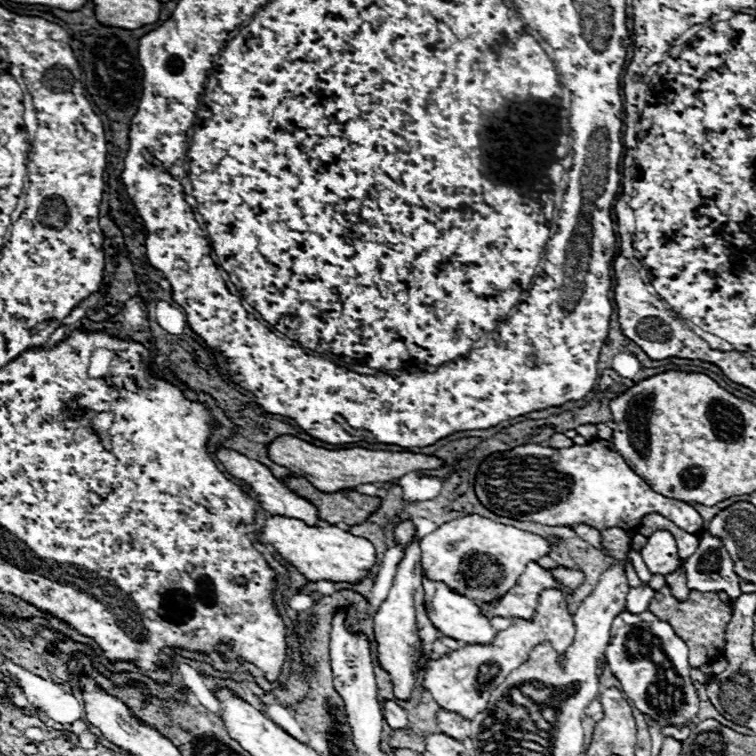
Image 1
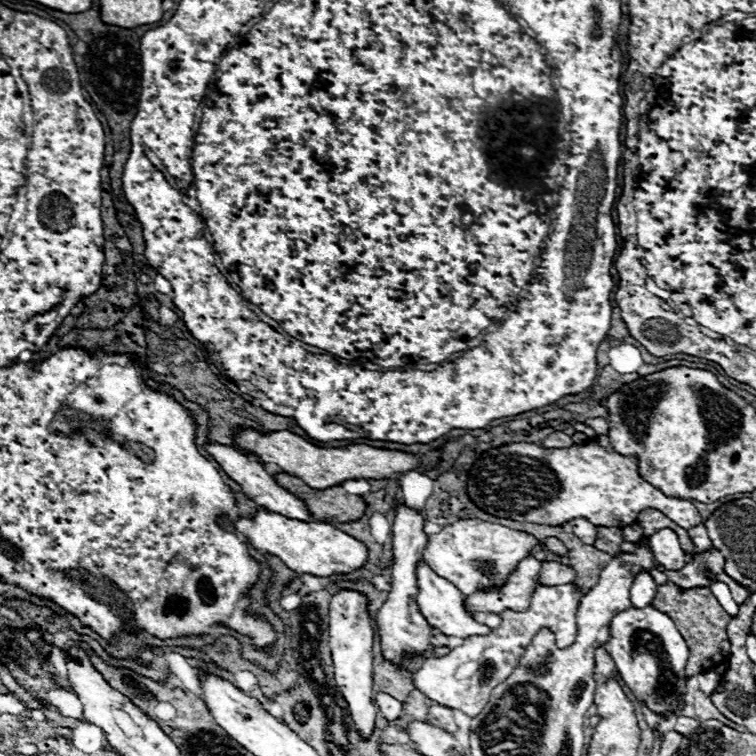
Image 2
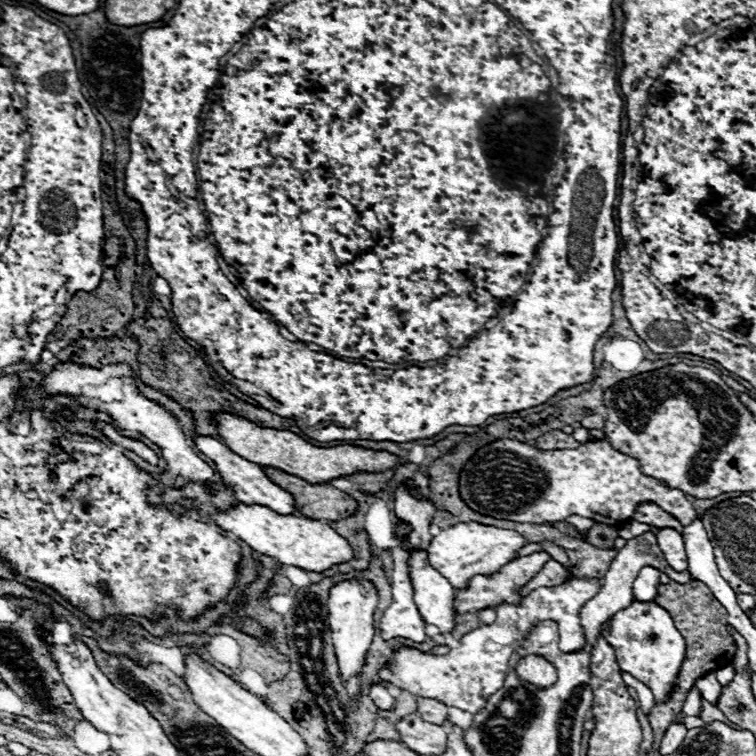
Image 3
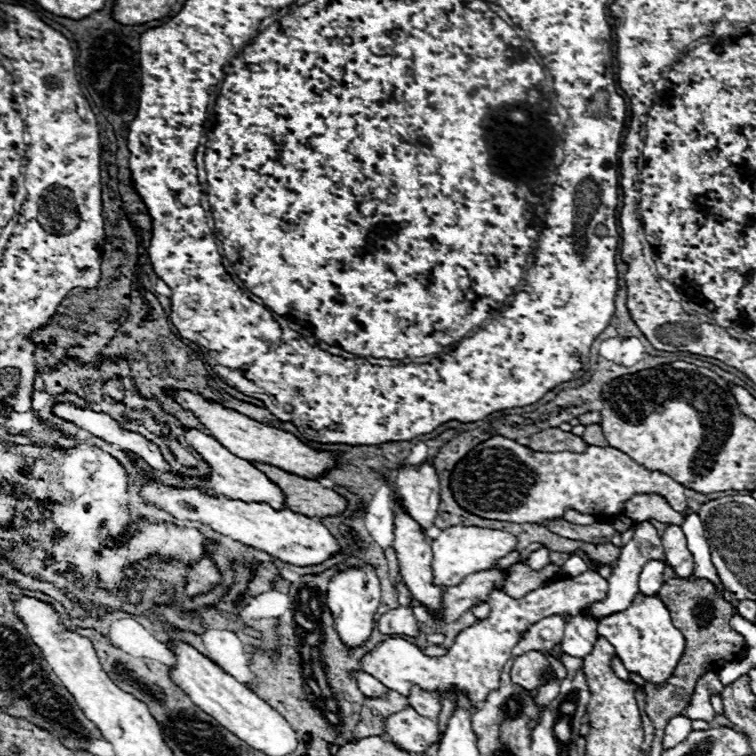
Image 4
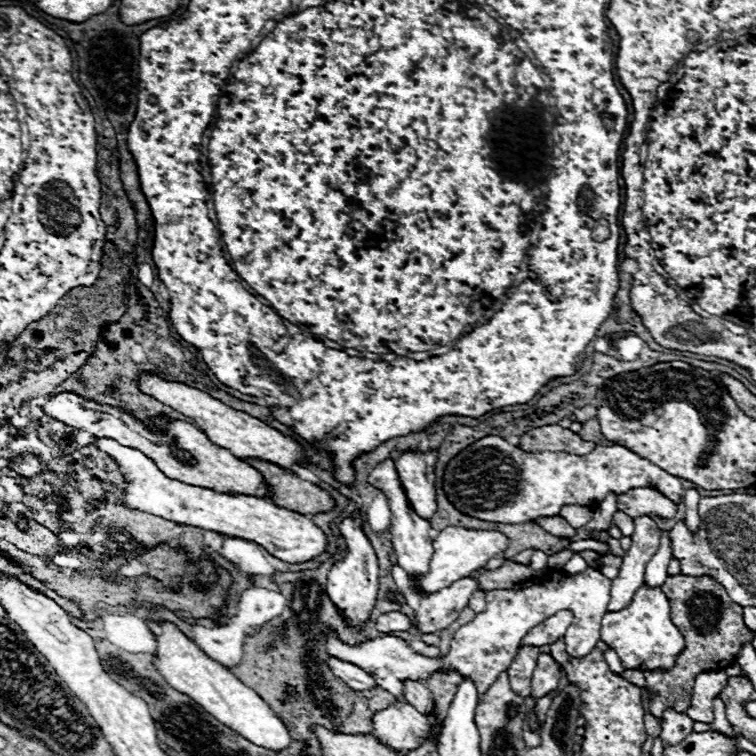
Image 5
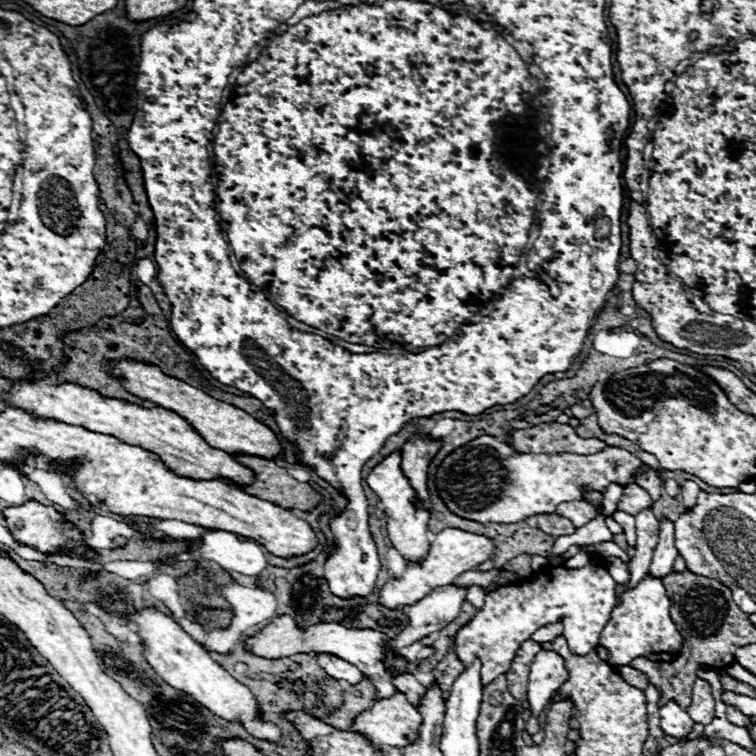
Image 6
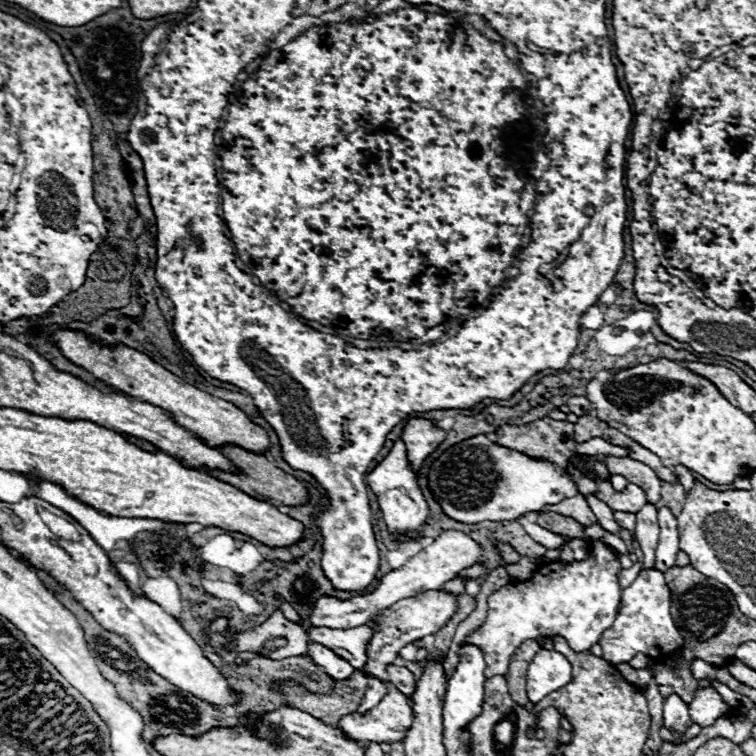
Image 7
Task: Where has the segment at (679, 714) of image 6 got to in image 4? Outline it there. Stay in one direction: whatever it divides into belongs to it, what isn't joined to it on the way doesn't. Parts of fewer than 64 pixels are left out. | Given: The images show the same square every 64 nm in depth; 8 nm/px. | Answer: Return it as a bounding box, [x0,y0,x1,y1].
[662,716,692,750]

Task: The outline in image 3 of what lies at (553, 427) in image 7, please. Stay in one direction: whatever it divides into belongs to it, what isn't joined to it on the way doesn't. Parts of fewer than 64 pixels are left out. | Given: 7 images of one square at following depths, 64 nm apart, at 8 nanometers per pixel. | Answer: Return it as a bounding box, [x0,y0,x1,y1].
[536,430,580,450]

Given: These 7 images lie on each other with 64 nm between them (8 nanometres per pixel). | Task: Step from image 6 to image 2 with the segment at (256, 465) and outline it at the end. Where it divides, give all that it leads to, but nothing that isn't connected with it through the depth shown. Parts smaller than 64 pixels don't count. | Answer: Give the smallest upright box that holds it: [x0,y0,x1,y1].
[274,472,368,524]

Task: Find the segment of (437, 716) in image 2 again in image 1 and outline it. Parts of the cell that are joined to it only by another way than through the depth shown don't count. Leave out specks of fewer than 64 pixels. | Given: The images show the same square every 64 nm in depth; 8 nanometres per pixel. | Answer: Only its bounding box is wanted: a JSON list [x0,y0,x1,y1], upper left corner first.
[438,710,466,740]

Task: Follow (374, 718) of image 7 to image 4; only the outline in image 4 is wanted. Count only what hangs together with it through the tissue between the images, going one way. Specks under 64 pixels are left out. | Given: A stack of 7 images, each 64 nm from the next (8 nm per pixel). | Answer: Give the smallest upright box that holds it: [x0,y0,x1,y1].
[386,708,442,754]

